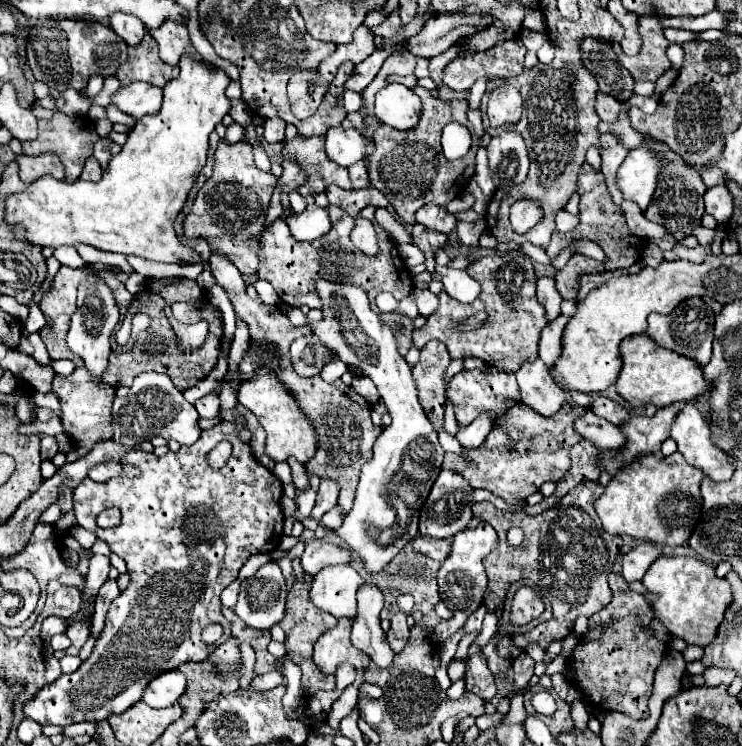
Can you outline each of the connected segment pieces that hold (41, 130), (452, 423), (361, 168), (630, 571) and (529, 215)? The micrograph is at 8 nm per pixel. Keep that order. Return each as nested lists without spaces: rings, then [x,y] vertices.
[[[54,112],[54,116],[50,120],[38,120],[38,138],[24,142],[22,148],[24,148],[24,154],[28,154],[28,156],[36,156],[40,152],[54,152],[56,156],[60,156],[60,160],[66,168],[66,180],[76,182],[86,158],[92,156],[92,146],[96,140],[98,140],[98,134],[94,130],[92,120],[72,118],[62,112]]]
[[[446,402],[444,428],[446,428],[446,432],[450,432],[450,434],[456,434],[456,432],[458,432],[458,426],[456,426],[456,416],[454,416],[454,404],[450,404],[450,402]]]
[[[356,162],[356,164],[348,166],[348,172],[350,172],[350,180],[352,180],[354,188],[368,188],[370,186],[366,162]]]
[[[640,544],[636,548],[632,548],[624,560],[622,560],[622,572],[620,576],[626,580],[626,582],[632,582],[632,580],[642,580],[642,576],[648,572],[650,564],[660,556],[662,552],[656,550],[654,546],[650,544]]]
[[[520,200],[510,208],[510,222],[513,230],[524,234],[542,219],[540,203],[534,200]]]

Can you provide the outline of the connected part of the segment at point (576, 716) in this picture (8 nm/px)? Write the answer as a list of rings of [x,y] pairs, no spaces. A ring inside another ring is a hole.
[[[578,698],[578,700],[574,700],[572,702],[572,720],[574,720],[574,724],[576,724],[576,728],[580,730],[580,728],[586,728],[586,722],[588,722],[588,712],[586,712],[586,708],[584,708],[584,702]]]

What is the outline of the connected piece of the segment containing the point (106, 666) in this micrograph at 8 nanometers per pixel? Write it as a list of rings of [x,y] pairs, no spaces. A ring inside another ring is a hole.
[[[244,420],[218,422],[210,430],[202,430],[202,436],[192,446],[182,446],[178,452],[168,452],[158,458],[142,450],[132,450],[124,456],[124,472],[108,482],[92,482],[86,478],[74,492],[74,512],[82,528],[96,528],[96,536],[110,544],[112,552],[118,554],[130,574],[128,588],[112,602],[108,610],[106,628],[100,634],[92,654],[74,674],[62,674],[56,682],[40,688],[30,700],[24,702],[24,718],[30,718],[42,726],[56,724],[68,726],[74,722],[100,722],[108,716],[120,714],[136,704],[150,680],[166,670],[176,670],[186,662],[204,662],[216,648],[216,644],[202,642],[202,630],[218,622],[224,628],[220,640],[230,638],[230,624],[222,616],[220,592],[238,578],[240,566],[252,554],[272,554],[282,534],[282,482],[264,468],[250,452],[250,446],[238,440],[238,432],[244,428]],[[220,442],[232,442],[234,450],[230,460],[222,468],[212,468],[206,460],[210,450]],[[116,506],[122,510],[122,522],[118,528],[102,530],[96,526],[96,516],[104,508]]]

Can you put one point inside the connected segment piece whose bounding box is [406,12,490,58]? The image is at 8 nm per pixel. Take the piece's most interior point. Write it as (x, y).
(441, 31)

